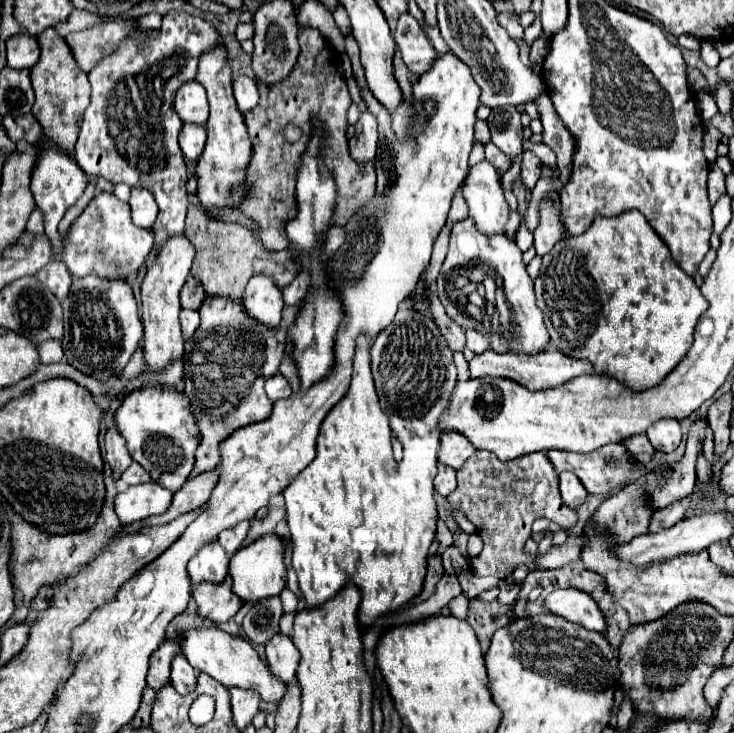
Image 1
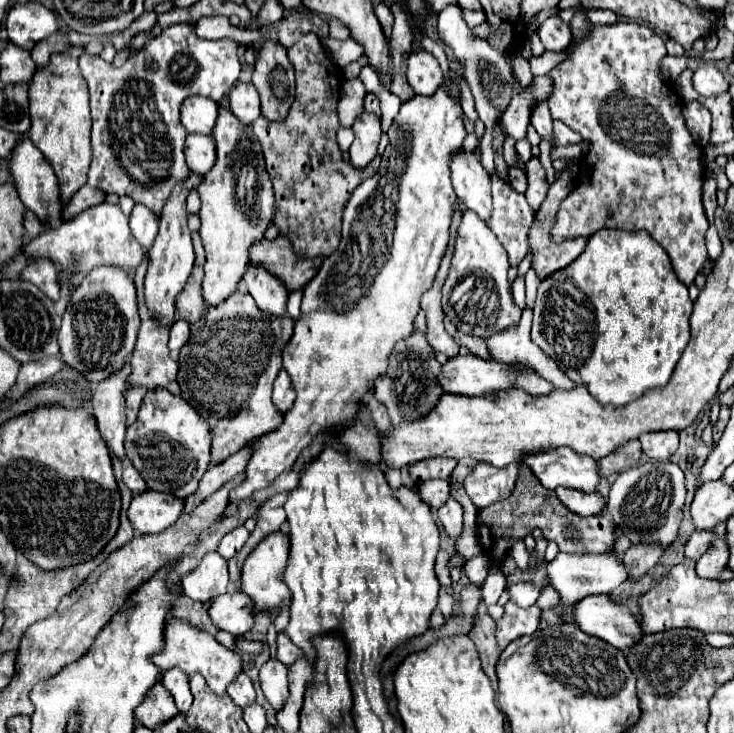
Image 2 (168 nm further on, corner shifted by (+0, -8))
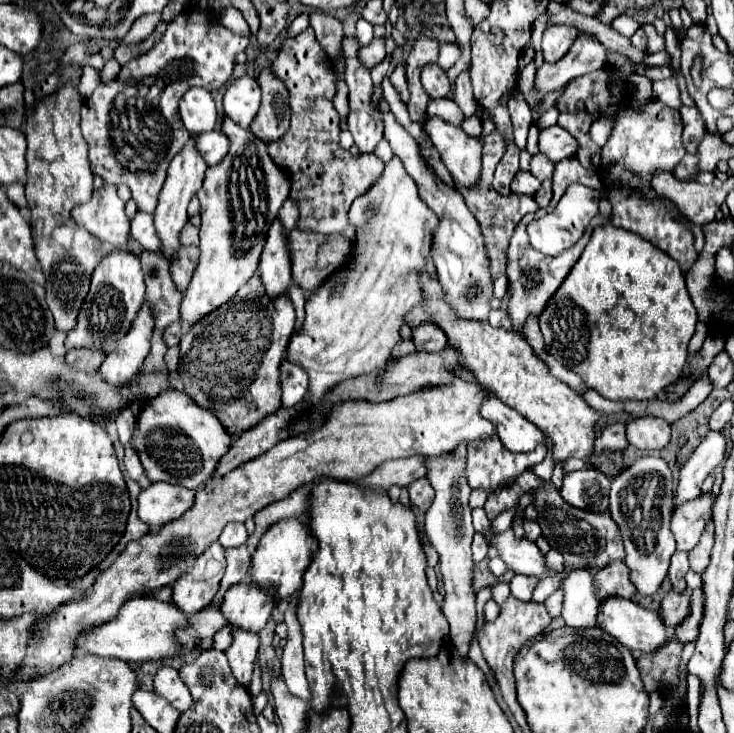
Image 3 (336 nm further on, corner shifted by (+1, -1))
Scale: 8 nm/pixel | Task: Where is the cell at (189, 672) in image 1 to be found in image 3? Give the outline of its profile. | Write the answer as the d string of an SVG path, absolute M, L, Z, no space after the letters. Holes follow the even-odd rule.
M160 667L154 675L154 693L164 697L180 713L188 711L192 705L192 695L188 687L180 681L180 675L174 667Z

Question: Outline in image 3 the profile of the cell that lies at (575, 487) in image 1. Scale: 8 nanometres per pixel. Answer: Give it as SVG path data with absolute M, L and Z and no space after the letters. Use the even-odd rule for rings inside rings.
M580 469L576 473L568 473L560 491L566 503L592 513L608 511L608 493L610 479L596 469Z

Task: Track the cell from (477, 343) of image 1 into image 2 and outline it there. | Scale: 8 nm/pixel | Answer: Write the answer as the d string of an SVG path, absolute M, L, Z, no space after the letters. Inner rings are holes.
M525 306L521 324L517 324L517 328L509 328L509 330L493 334L485 340L491 360L531 364L533 370L541 378L551 382L555 388L569 390L573 386L573 382L559 370L555 360L549 360L549 356L537 344L533 344L533 340L529 338L531 316L533 316L533 310L529 306Z

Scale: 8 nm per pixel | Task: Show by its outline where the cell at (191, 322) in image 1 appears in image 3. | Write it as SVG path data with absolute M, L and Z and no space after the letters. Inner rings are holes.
M170 323L166 329L164 329L164 343L168 347L174 347L180 343L180 337L182 337L182 331L180 331L180 323Z

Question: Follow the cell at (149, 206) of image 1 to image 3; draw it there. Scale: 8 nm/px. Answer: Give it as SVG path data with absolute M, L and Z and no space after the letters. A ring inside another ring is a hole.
M138 211L132 219L132 237L146 249L146 251L160 251L162 241L154 229L152 215Z

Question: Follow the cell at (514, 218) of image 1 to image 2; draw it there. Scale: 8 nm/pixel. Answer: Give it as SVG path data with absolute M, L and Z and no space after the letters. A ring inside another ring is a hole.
M491 176L493 182L493 216L489 228L499 238L509 254L511 266L517 266L529 250L529 228L533 222L533 210L523 194L515 192L499 176Z

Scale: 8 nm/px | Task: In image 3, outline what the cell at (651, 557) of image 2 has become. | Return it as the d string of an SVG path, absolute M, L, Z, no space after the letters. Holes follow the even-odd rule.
M614 561L608 565L608 569L600 569L594 575L596 585L596 597L602 603L608 597L622 597L622 599L634 599L636 589L632 589L632 581L628 581L628 567L620 561Z

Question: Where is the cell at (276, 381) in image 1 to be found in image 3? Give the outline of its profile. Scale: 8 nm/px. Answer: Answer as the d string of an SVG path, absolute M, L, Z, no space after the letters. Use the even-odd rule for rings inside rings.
M284 361L280 367L282 375L282 407L292 407L302 401L308 393L308 373L298 365Z

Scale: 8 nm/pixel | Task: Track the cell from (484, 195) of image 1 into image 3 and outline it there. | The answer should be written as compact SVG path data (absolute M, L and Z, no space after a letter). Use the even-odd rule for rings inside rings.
M430 117L422 129L438 149L450 175L462 185L472 185L480 173L480 139L466 135L440 117Z

